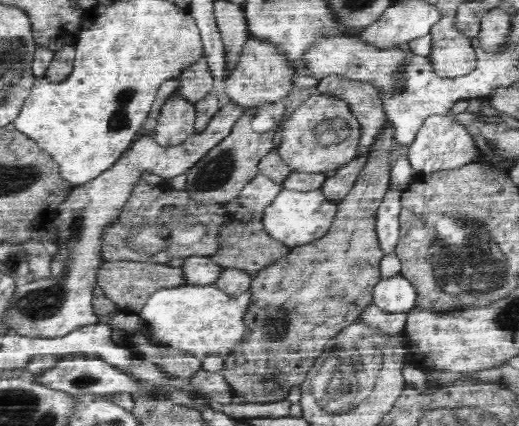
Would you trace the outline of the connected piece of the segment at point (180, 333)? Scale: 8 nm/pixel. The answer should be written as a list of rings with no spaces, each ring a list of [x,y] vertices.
[[[216,284],[189,285],[158,289],[139,312],[147,321],[156,337],[156,345],[169,346],[195,354],[199,360],[208,355],[219,355],[223,359],[232,352],[232,347],[245,335],[242,319],[250,304],[250,290],[237,296],[226,294]]]

